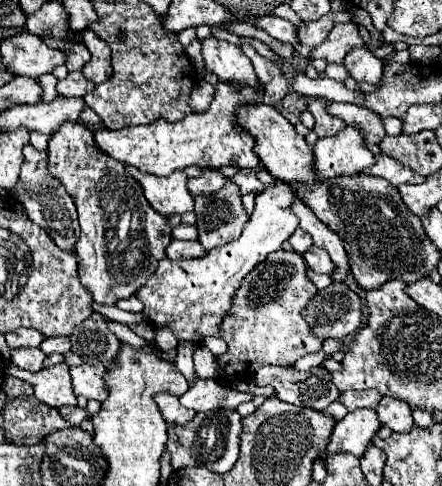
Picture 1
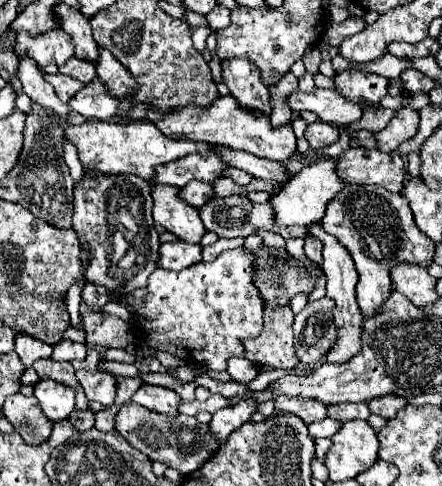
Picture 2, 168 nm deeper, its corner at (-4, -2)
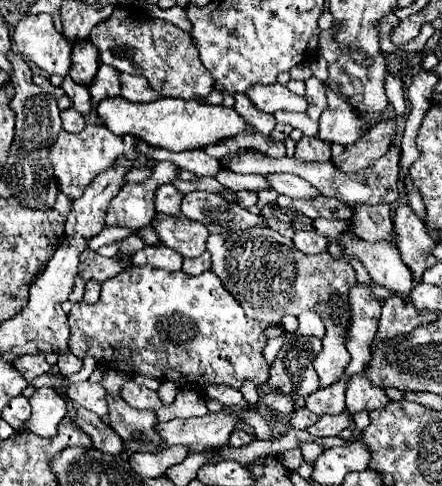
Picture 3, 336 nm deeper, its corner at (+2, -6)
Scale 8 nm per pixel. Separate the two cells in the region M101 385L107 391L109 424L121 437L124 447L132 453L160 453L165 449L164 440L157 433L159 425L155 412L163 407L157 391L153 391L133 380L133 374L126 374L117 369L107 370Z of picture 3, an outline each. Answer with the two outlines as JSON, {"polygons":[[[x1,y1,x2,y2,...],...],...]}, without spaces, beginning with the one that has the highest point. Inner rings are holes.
{"polygons":[[[117,369,107,370,101,385,107,391,107,407,109,424,114,432,121,437,124,447,129,449,132,453,147,452,147,453,160,453,165,449,164,440,160,438,157,433,157,425,159,425,155,412,138,410,130,407,124,399,122,399,120,392,121,387,125,381,133,379,133,374,126,374,124,371]],[[133,379,125,381,121,387,120,395,134,409,158,412,160,407,163,407,157,391,145,387]]]}

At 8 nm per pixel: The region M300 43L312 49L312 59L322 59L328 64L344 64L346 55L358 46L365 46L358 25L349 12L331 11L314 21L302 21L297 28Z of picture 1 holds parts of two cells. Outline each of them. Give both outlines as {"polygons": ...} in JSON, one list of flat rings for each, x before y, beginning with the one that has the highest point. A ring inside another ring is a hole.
{"polygons":[[[331,11,315,19,314,21,302,21,297,28,297,36,300,43,308,47,315,47,325,41,328,33,333,29,336,23,351,21,351,14,349,12]],[[353,20,334,24,325,41,312,49,310,60,322,59,328,64,344,64,344,59,350,50,365,46,358,32,358,25]]]}

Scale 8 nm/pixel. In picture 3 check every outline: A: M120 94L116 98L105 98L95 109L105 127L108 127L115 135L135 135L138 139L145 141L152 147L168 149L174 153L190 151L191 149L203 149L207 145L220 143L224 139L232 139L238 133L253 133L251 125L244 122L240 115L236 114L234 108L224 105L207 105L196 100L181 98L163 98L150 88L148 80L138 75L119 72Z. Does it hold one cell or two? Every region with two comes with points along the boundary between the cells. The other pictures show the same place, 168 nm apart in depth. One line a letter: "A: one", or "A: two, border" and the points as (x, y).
A: two, border (118, 96), (132, 102), (155, 100), (161, 97)

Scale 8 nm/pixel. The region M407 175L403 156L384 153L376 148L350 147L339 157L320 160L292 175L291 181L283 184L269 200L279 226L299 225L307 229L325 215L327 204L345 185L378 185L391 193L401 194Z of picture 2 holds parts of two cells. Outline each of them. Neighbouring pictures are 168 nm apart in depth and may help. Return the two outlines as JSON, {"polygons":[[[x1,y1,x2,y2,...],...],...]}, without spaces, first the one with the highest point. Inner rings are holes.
{"polygons":[[[357,146,332,159,338,178,345,185,378,185,391,193,402,192,407,166,401,155]],[[333,159,320,160,304,167,292,175,291,181,283,184,269,200,279,226,299,225,307,229,325,215,327,204,333,200,345,187,345,183,338,178]]]}

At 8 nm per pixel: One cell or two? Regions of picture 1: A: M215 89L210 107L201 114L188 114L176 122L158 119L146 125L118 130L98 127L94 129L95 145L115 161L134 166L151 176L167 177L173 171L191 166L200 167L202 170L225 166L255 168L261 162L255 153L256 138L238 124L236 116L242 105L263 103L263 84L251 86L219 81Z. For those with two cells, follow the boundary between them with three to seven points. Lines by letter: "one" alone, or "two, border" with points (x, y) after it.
A: one

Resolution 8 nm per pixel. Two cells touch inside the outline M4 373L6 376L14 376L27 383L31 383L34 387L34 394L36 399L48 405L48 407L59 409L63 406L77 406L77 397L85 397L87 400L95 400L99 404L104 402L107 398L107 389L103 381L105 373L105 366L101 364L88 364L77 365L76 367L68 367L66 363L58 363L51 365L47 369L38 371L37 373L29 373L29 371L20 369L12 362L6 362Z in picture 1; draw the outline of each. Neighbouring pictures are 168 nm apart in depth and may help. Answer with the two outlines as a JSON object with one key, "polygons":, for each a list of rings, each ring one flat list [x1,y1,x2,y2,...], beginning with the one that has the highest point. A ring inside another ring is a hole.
{"polygons":[[[6,362,4,373,6,376,14,376,34,387,36,399,48,405,48,407,59,409,63,406,77,406,77,398,73,393,70,367,66,363,51,365,47,369,37,373,20,369,12,362]],[[101,364,77,365,70,367,70,377,74,395,95,400,99,404,107,398,107,389,103,381,105,366]]]}

